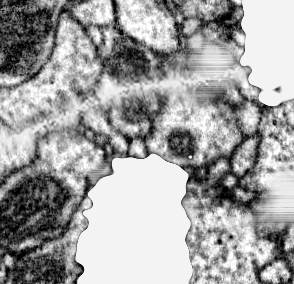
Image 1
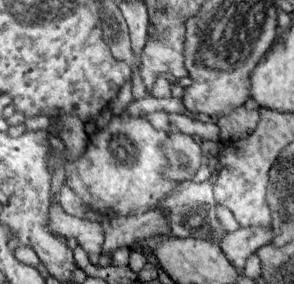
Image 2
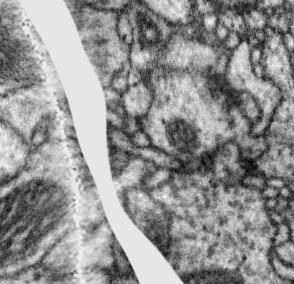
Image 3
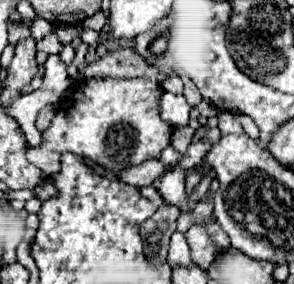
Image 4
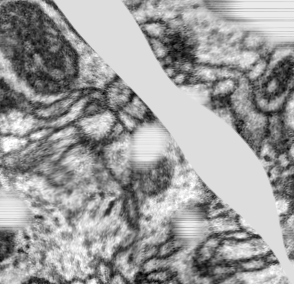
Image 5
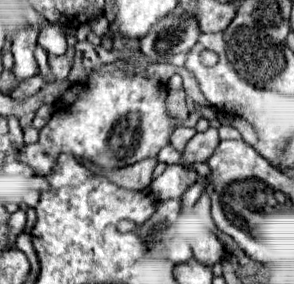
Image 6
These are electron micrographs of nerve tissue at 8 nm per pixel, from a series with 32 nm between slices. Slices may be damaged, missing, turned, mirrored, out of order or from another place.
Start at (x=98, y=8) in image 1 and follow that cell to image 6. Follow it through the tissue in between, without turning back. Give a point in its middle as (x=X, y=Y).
(x=213, y=18)

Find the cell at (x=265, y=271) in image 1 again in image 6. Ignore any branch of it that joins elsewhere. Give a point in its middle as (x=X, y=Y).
(x=11, y=266)

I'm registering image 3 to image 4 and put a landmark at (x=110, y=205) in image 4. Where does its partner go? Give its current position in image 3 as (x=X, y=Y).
(x=201, y=191)

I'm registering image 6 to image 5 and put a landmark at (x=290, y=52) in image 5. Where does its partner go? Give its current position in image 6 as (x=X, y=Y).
(x=189, y=28)

